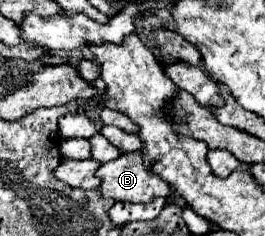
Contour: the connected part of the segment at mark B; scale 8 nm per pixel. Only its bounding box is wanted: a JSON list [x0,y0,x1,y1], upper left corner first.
[97,151,171,203]

